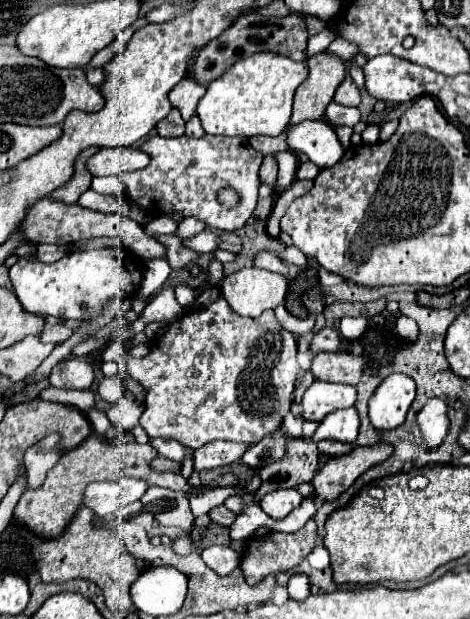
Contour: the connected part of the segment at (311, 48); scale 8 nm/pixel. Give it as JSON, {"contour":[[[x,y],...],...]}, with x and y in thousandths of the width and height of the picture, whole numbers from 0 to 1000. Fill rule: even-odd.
{"contour":[[[685,48],[681,55],[660,58],[660,61],[655,61],[655,94],[660,94],[660,90],[668,90],[668,87],[689,84],[689,81],[702,74],[702,68],[706,68],[706,65],[711,65],[706,48]]]}

